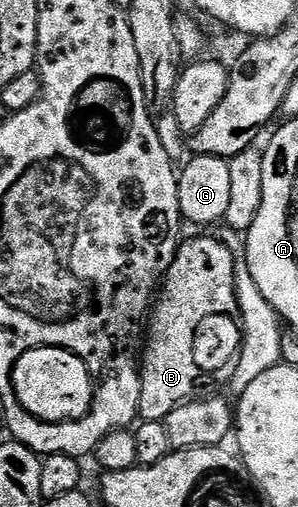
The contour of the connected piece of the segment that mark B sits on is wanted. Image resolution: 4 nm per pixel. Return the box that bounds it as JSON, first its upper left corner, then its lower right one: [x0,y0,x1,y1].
[139,235,241,421]

